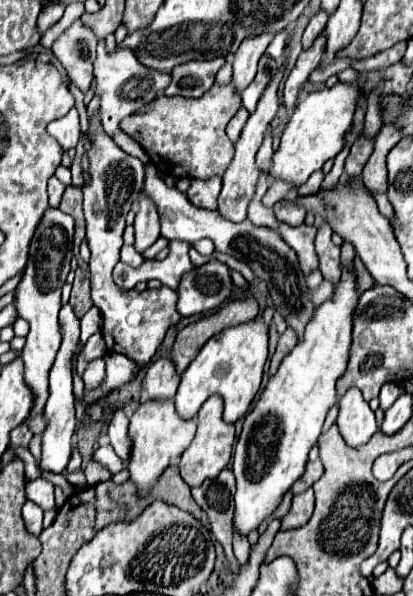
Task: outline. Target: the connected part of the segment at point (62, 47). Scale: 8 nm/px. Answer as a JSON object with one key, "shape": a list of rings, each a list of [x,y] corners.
{"shape":[[[74,20],[52,44],[52,54],[60,60],[72,82],[88,92],[92,84],[92,62],[96,56],[98,38],[80,20]]]}

